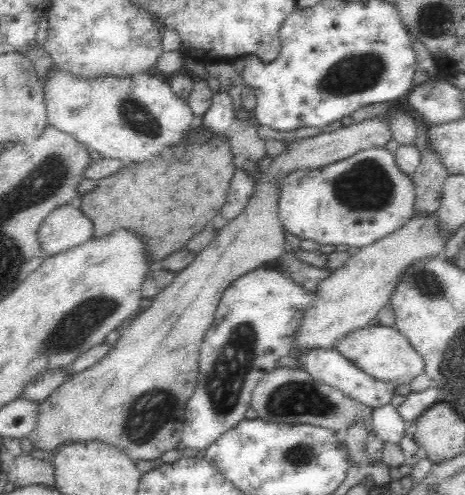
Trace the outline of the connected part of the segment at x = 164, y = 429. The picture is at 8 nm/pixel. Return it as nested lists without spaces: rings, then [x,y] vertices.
[[[384,114],[360,123],[352,123],[333,132],[319,133],[312,138],[287,143],[288,150],[274,157],[274,162],[267,168],[260,182],[255,183],[255,191],[245,206],[246,210],[238,218],[234,218],[230,226],[217,231],[212,244],[197,253],[185,269],[177,271],[176,278],[151,299],[150,306],[136,314],[132,322],[120,331],[119,337],[98,363],[72,375],[39,404],[38,420],[29,434],[33,444],[46,451],[47,456],[51,456],[60,444],[68,440],[98,440],[115,446],[134,461],[154,460],[168,450],[176,449],[181,441],[185,406],[194,394],[198,382],[201,342],[214,322],[215,310],[222,292],[242,274],[256,270],[265,263],[271,264],[285,253],[285,229],[278,217],[280,178],[292,170],[312,170],[350,158],[362,150],[386,148],[391,139],[390,119],[388,114]]]

